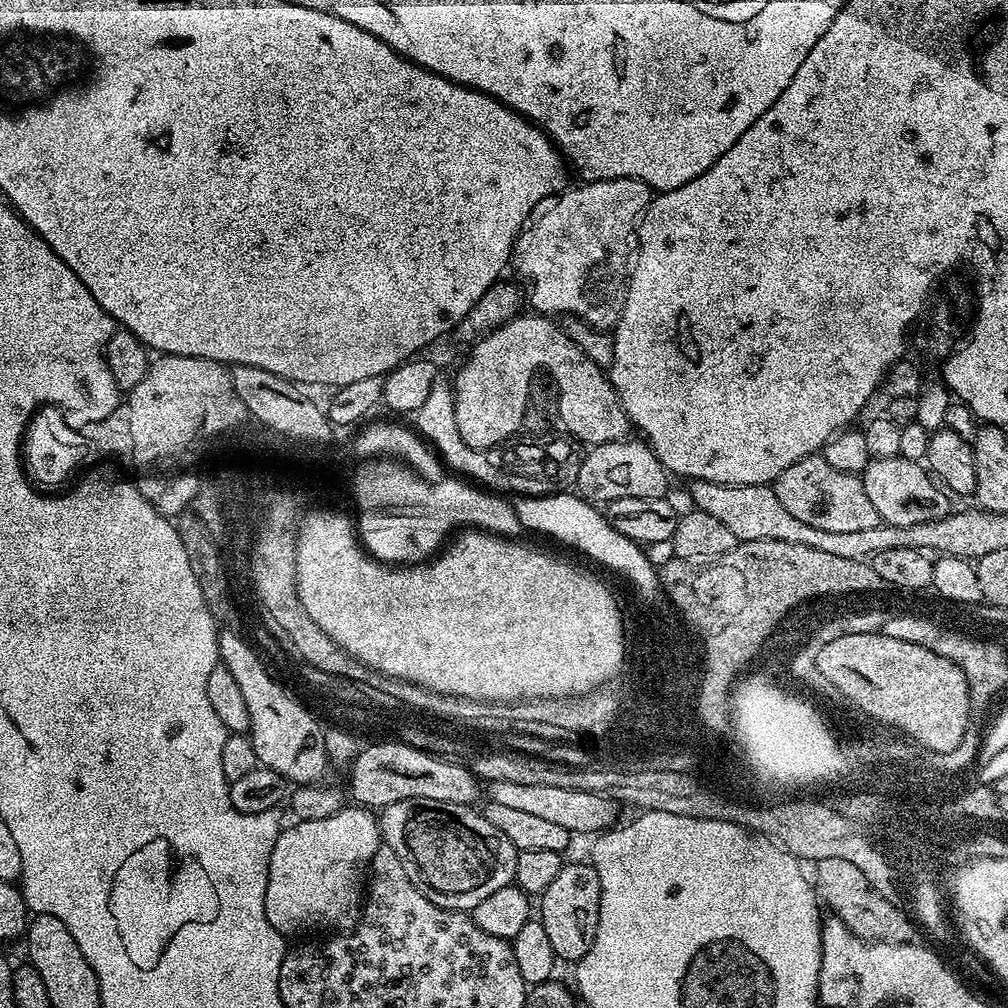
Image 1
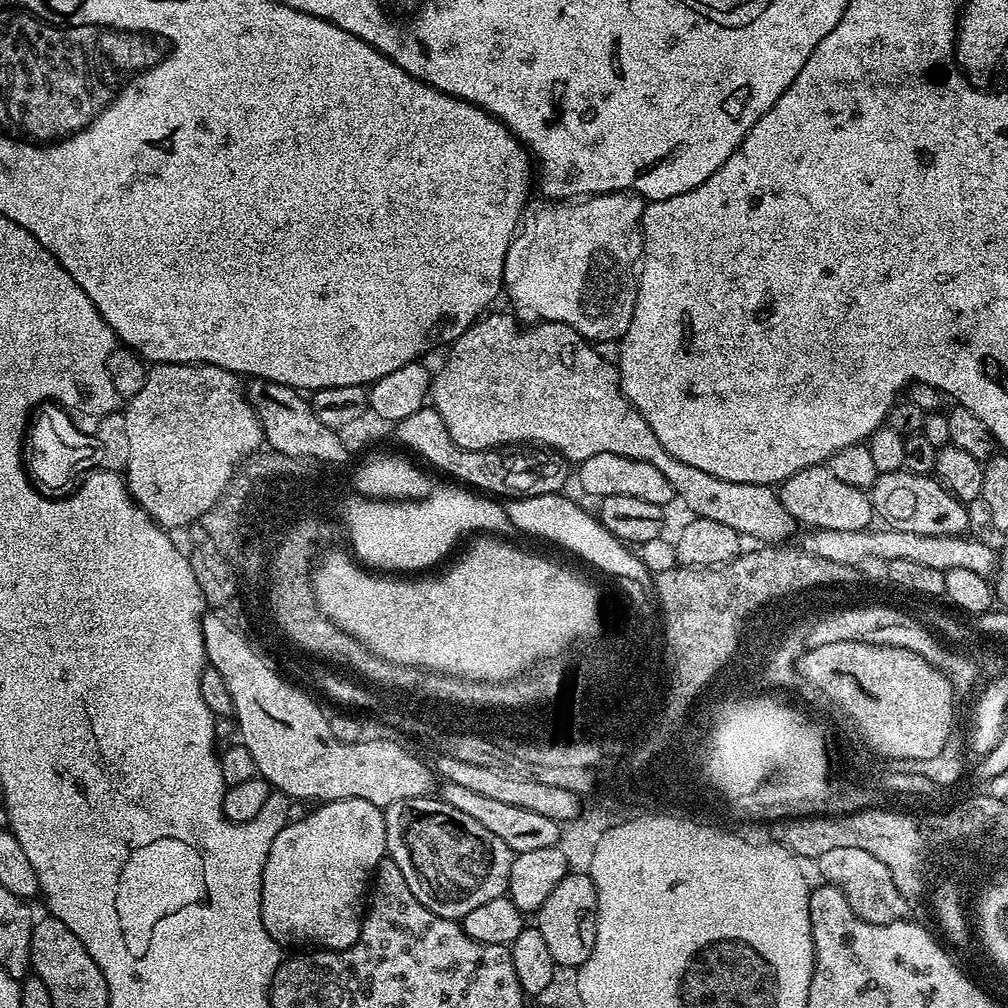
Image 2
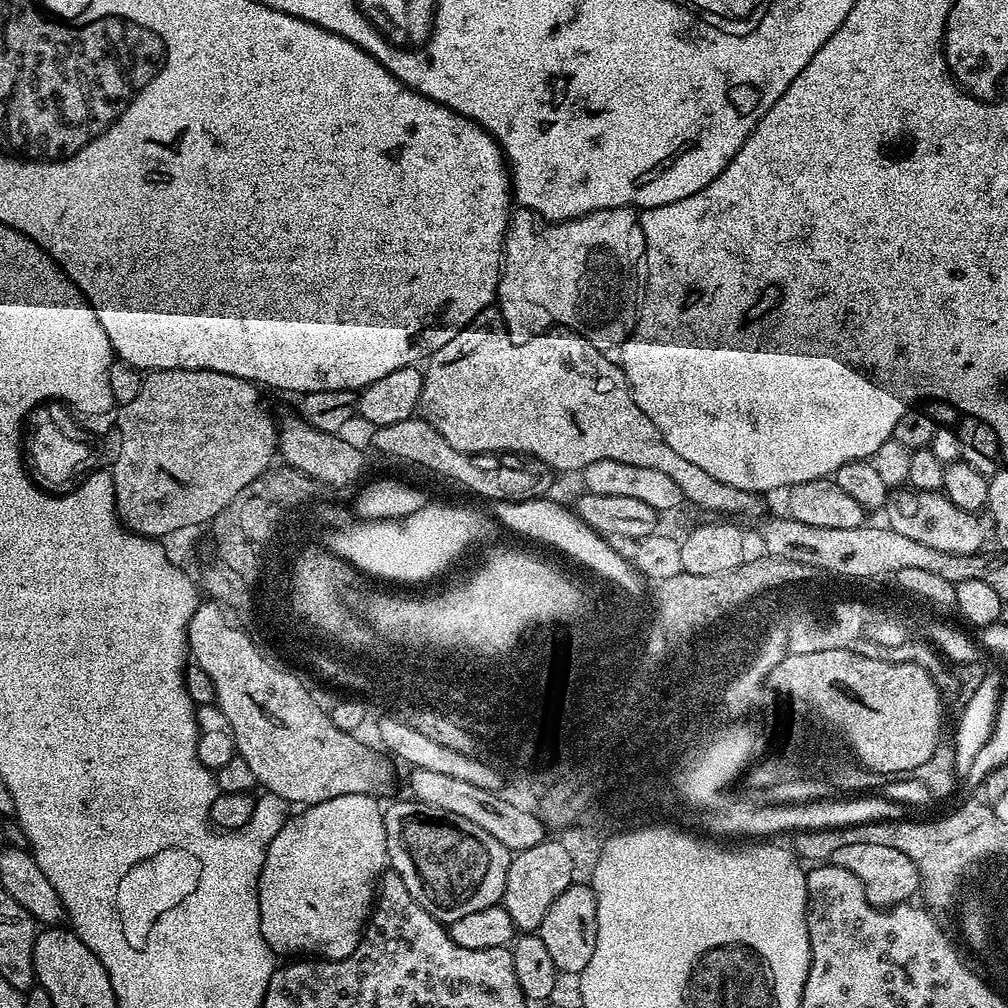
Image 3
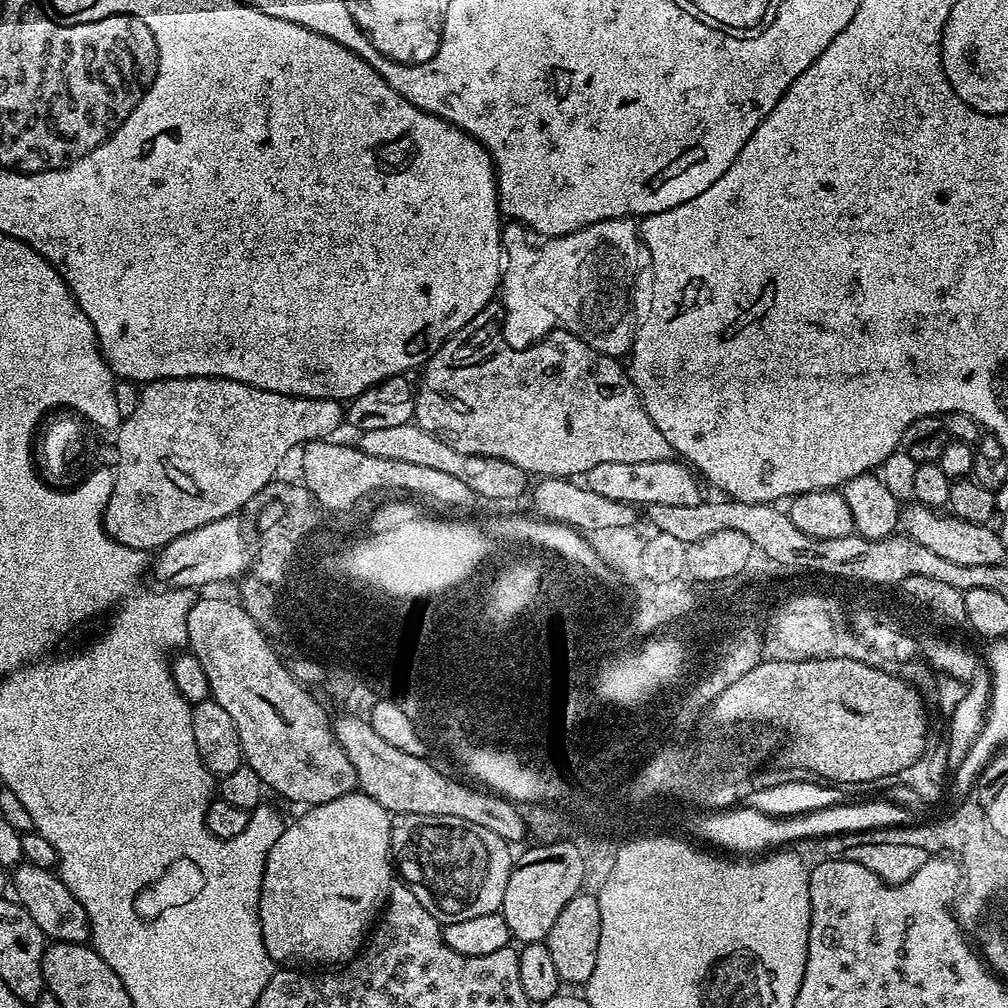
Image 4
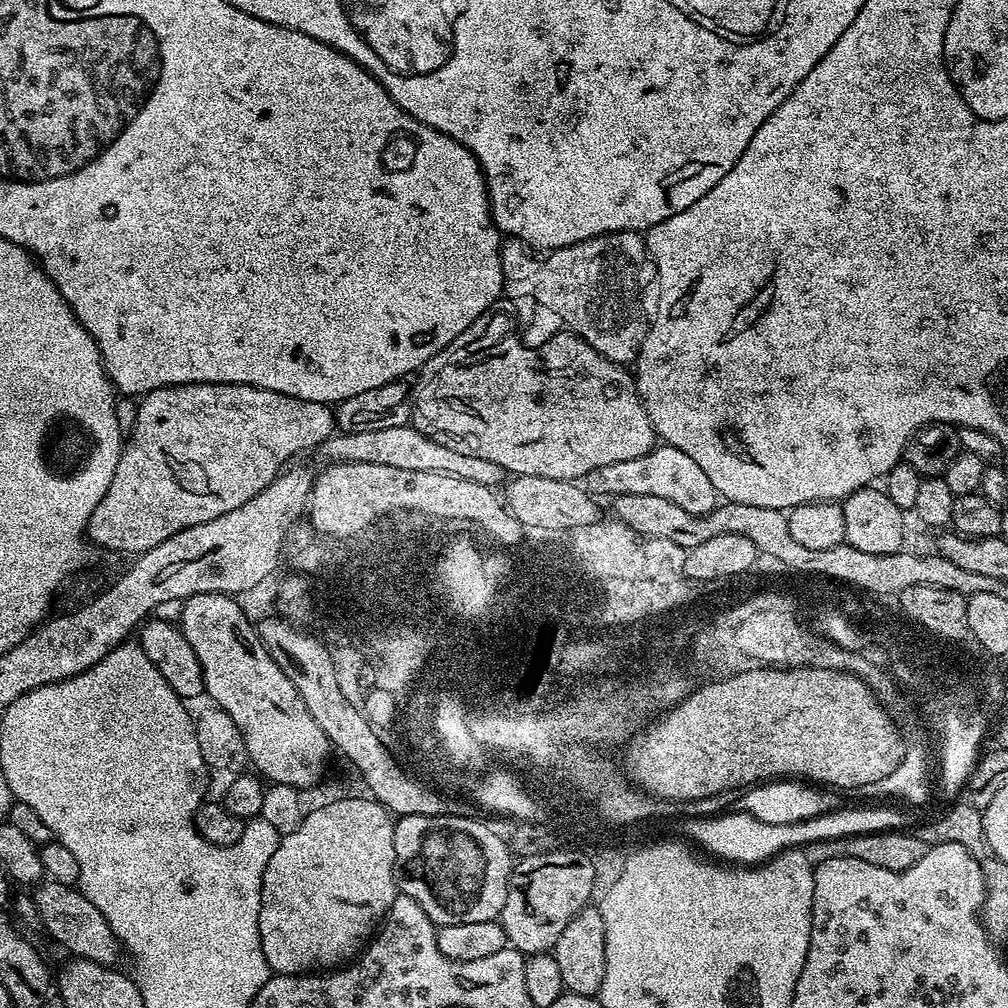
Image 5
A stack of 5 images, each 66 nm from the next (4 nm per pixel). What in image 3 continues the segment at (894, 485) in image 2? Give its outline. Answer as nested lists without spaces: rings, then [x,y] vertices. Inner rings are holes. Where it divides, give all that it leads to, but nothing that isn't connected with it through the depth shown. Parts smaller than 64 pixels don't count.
[[[892,490],[882,509],[888,515],[887,527],[893,528],[898,534],[911,538],[914,542],[923,542],[934,550],[946,550],[946,554],[974,554],[985,551],[990,532],[980,521],[975,512],[967,512],[954,506],[943,491],[917,492],[915,490]]]

